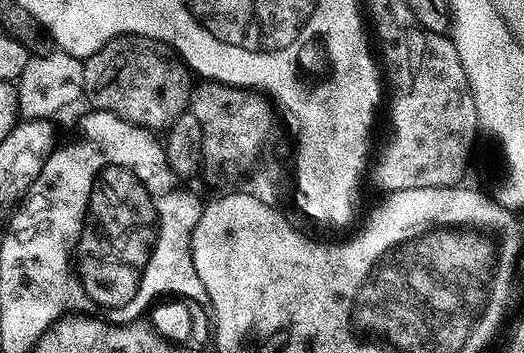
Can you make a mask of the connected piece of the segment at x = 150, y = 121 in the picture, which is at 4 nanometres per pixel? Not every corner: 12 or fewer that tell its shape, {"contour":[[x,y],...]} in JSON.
{"contour":[[119,34],[82,66],[84,98],[151,132],[188,110],[187,67]]}

